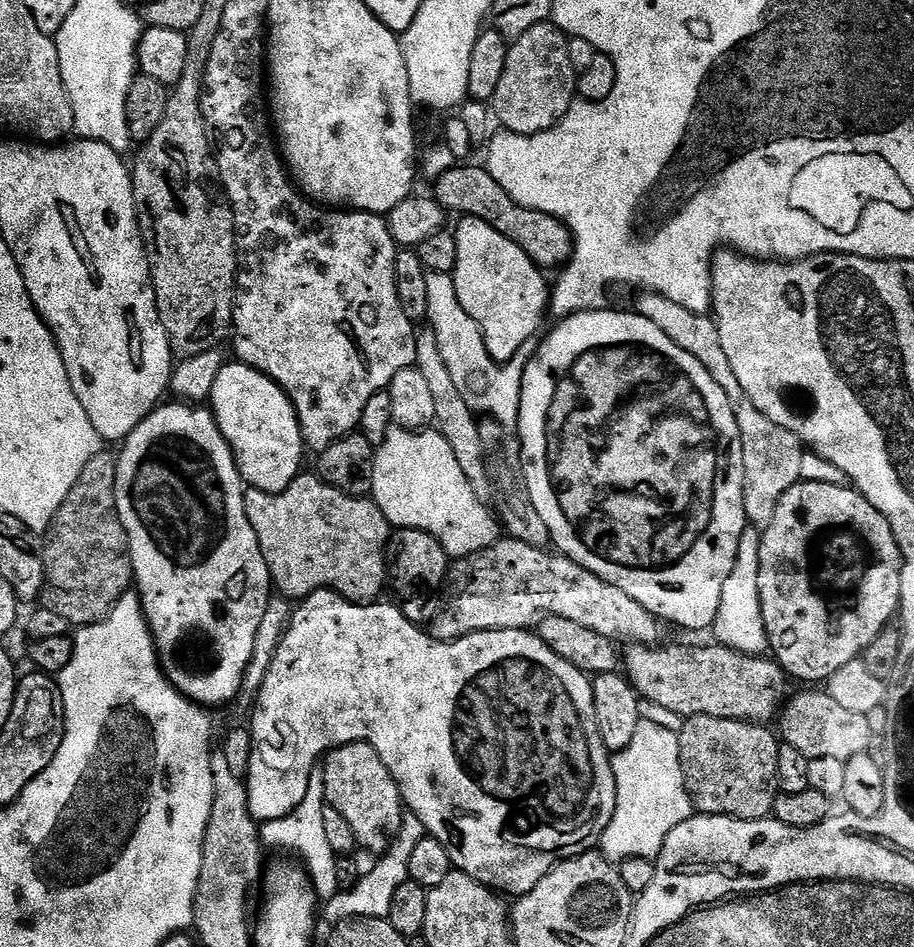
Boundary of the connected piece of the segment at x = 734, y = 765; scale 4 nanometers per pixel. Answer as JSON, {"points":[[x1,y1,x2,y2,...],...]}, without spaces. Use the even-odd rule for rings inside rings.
{"points":[[690,716,683,721,684,729,679,729,680,757,684,767,684,784,688,793,692,795,692,802,697,813,706,816,734,816,738,820,762,820,773,815,772,807,778,795,780,783,778,782,778,750,781,741,771,732,771,727,763,724,754,724,751,720,731,720,730,718,714,718,713,716]]}

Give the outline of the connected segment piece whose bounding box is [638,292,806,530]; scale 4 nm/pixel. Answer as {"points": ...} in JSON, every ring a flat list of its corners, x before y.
{"points":[[644,292,642,298,642,306,638,310,640,315,645,316,650,322,654,322,654,326,658,326,658,330,662,330,662,334,666,334,666,338,670,338,670,342,674,342,674,346,682,346,682,350,686,350,686,354,694,354,694,358,698,358,698,362,702,362,702,366,706,366,706,370,710,370,710,378,714,378,714,382,718,382,718,386,722,386,722,390,726,390,726,398,730,398,742,438,744,509,751,527,761,530,767,528,768,523,774,518,774,510,778,506,782,494,786,494,786,490,801,483,800,475,802,474,802,458,806,451,805,445,801,444,800,439,793,432,786,430,778,422,772,422,770,418,766,418,766,414,762,414,762,410,758,410,754,406,754,402,750,402,750,398,746,398,742,386,738,386,738,378,734,378,734,369,730,366,730,358,726,358,726,350,722,348,722,338,718,334,718,326,711,315,686,310,684,306,678,306,678,302,670,302,668,298,658,295,657,292]]}

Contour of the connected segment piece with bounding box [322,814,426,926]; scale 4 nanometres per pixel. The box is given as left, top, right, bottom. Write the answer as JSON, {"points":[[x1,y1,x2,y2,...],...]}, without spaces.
{"points":[[405,815,398,834,392,837,392,842,388,845,387,850,377,859,380,861,357,882,356,888,345,887,335,896,329,898,322,908,323,919,325,916,332,923,332,926,339,926,353,920,382,920,387,918,398,886,402,886,402,882,409,880,410,854,413,852,414,846,418,846,418,842,422,842,425,835,423,822,414,815]]}

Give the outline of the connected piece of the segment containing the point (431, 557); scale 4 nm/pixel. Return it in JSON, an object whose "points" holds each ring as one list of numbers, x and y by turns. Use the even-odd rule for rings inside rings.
{"points":[[402,528,393,531,388,541,388,552,390,553,390,592,392,588,393,594,397,596,395,599,402,605,404,617,410,623,427,625,436,619,442,608,441,596,446,588,450,567,447,550,434,537,422,530]]}

